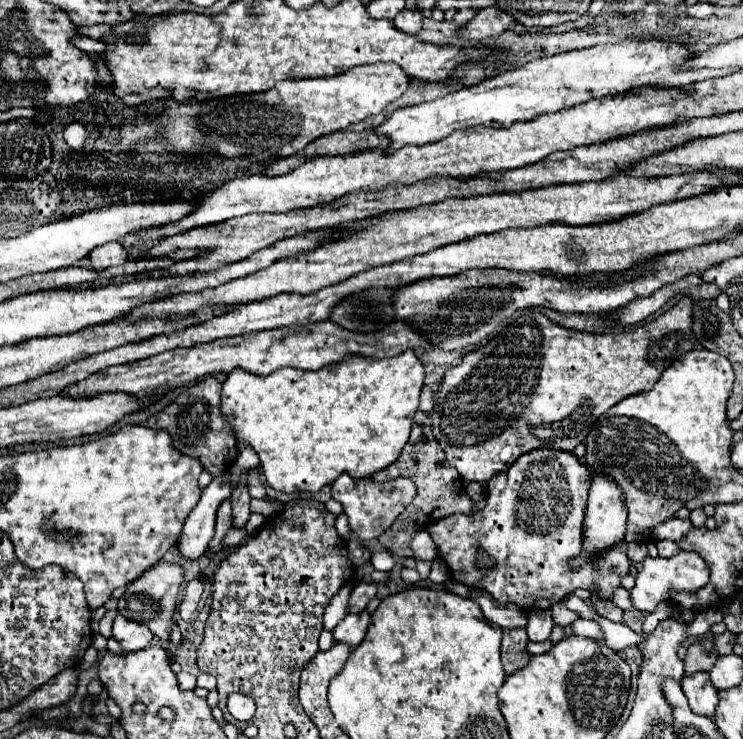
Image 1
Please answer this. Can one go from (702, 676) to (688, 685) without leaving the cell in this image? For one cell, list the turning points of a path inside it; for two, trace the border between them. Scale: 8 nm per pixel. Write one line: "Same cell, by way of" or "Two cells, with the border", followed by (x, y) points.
Same cell, by way of (695, 683)

